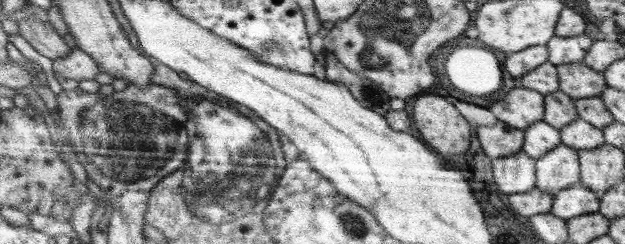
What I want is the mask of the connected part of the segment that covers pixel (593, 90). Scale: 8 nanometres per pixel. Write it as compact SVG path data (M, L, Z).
M582 62L557 65L559 91L573 99L599 97L607 87L604 74Z

